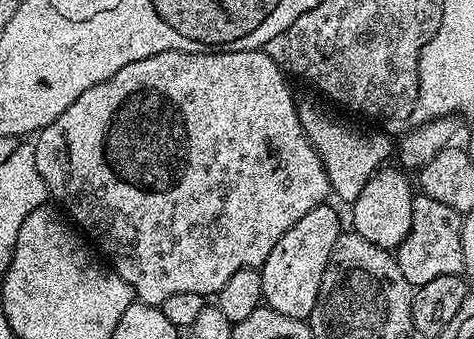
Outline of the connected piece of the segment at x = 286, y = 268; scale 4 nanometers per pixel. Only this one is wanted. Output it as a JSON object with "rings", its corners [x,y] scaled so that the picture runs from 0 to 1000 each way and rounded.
{"rings":[[[684,596],[641,628],[641,640],[633,640],[633,652],[624,652],[624,664],[616,664],[616,676],[608,676],[591,711],[582,711],[574,746],[565,746],[553,776],[549,796],[559,903],[582,923],[599,923],[599,935],[652,944],[658,912],[667,912],[667,876],[684,829],[684,794],[692,794],[713,696],[726,681],[711,617],[696,608],[694,596]]]}

